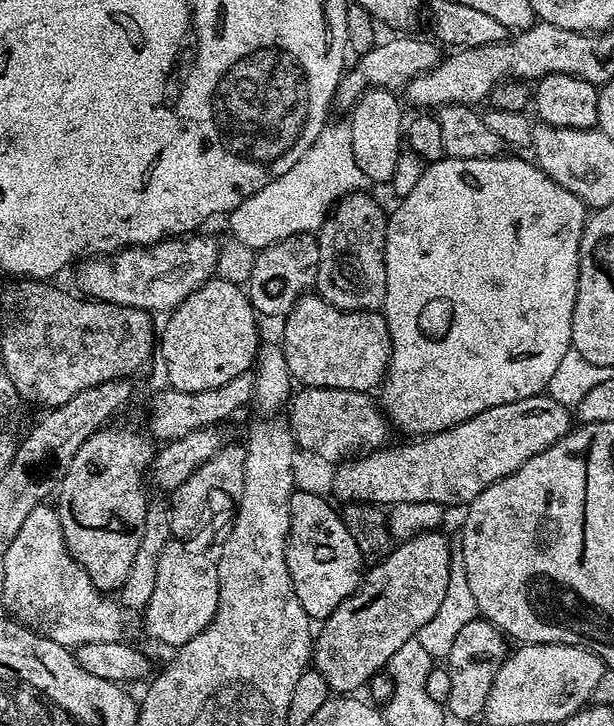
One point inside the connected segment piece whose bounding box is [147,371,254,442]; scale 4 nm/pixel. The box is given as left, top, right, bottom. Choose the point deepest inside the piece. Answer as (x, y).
(174, 413)

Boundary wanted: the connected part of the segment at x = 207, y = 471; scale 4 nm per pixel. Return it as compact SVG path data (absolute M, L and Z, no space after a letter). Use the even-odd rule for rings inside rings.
M237 442L225 443L220 447L182 486L178 486L170 496L170 526L173 537L196 538L208 534L215 524L227 525L236 515L244 489L244 445Z

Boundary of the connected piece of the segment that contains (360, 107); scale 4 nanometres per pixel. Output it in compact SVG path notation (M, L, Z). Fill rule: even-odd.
M370 88L360 95L360 99L350 109L352 118L349 128L355 161L366 180L372 184L387 185L394 174L394 166L398 166L402 141L406 136L406 117L396 96L399 95L387 88Z

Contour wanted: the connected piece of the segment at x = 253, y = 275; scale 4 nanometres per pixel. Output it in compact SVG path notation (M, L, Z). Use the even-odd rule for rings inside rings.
M298 233L282 238L255 253L250 271L247 273L246 291L252 309L261 317L283 318L296 305L297 300L315 285L320 261L320 242L315 235Z

